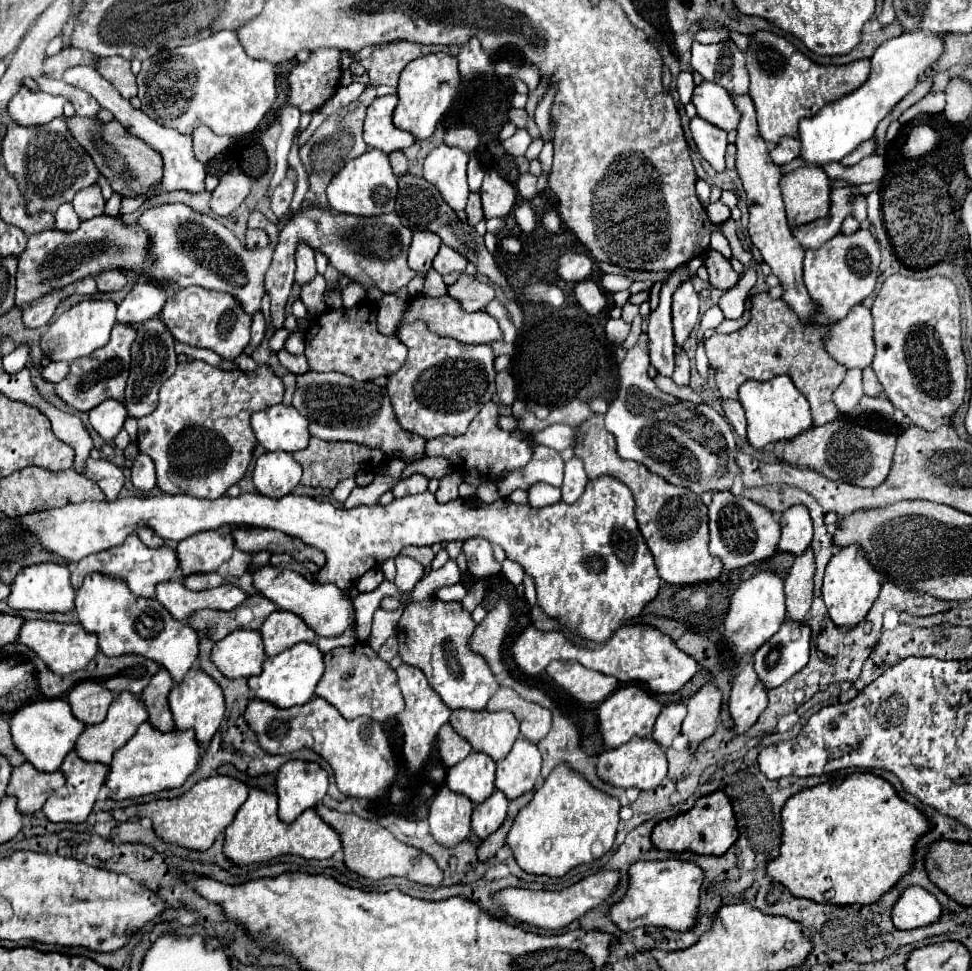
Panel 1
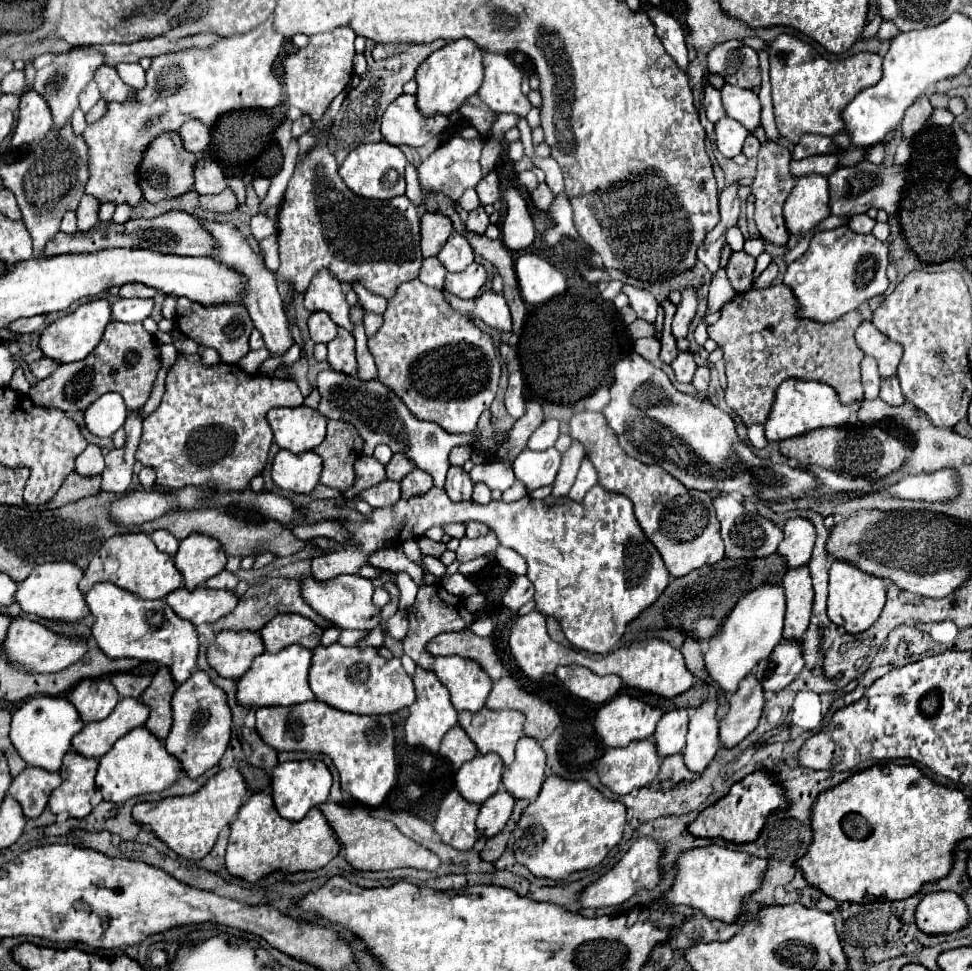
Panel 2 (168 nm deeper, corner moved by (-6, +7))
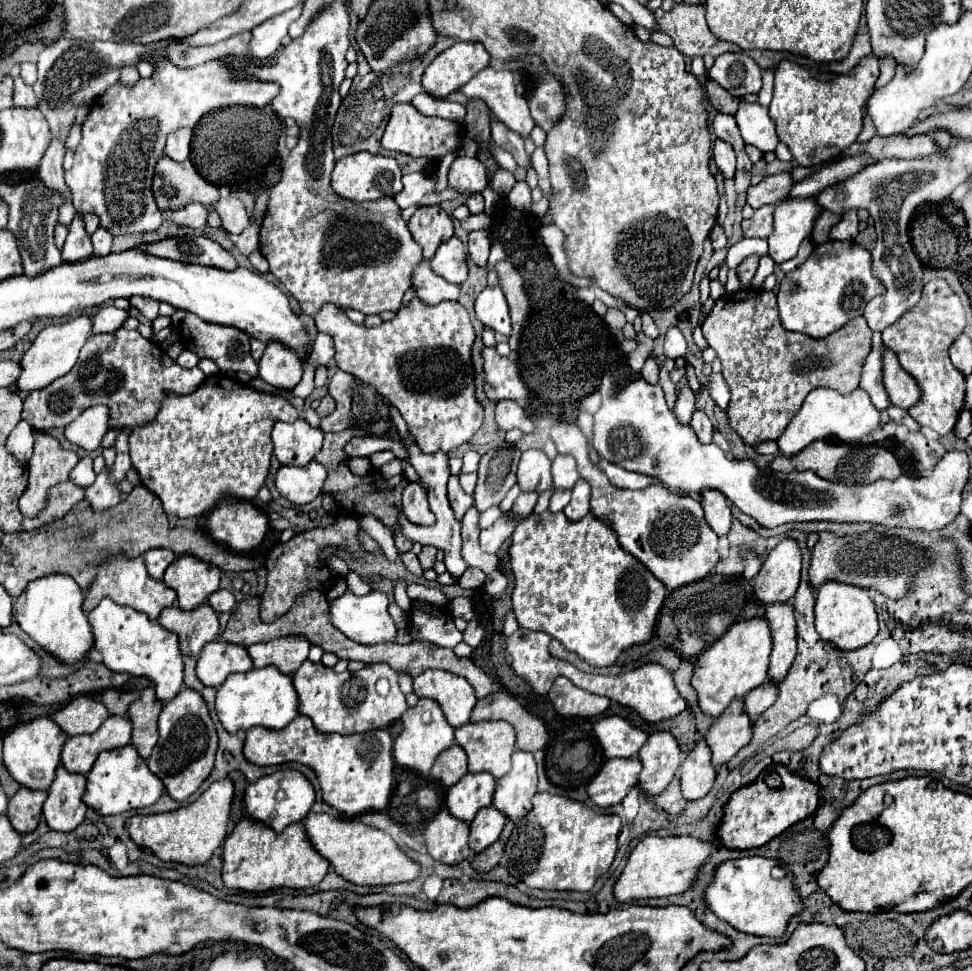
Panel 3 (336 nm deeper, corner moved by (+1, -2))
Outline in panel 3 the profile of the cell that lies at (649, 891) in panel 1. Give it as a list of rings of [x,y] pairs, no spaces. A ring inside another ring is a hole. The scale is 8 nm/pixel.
[[[743,857],[721,863],[715,871],[715,881],[705,893],[707,907],[735,929],[751,935],[783,937],[789,921],[805,911],[805,903],[793,883],[793,875],[779,867],[775,859]]]

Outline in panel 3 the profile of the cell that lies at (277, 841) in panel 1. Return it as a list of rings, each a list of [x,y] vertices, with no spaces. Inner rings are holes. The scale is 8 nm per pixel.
[[[243,817],[233,833],[225,839],[225,845],[223,845],[223,883],[229,887],[229,889],[241,889],[241,891],[255,891],[255,893],[261,893],[261,891],[269,891],[269,889],[281,889],[281,887],[289,887],[289,889],[307,889],[307,887],[313,887],[313,885],[319,885],[321,879],[327,875],[329,871],[329,861],[323,859],[315,849],[313,845],[309,843],[307,835],[305,835],[305,829],[301,823],[293,823],[289,825],[283,833],[275,833],[273,829],[261,825],[261,823],[255,823],[247,817]]]

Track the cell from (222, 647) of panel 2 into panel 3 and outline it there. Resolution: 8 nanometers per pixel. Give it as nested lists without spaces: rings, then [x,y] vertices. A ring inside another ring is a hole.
[[[225,641],[207,643],[197,661],[197,679],[207,687],[219,687],[231,673],[253,669],[253,661],[245,647]]]

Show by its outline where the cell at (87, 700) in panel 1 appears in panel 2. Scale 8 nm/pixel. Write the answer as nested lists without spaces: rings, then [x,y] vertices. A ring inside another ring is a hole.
[[[104,678],[82,680],[68,694],[68,700],[76,706],[84,724],[94,720],[104,720],[118,704],[118,698],[120,696],[116,688]]]

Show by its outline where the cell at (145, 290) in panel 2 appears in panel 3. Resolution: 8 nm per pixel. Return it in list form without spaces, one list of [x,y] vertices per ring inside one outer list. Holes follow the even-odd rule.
[[[131,297],[129,301],[131,301],[131,305],[135,305],[149,321],[157,319],[157,315],[159,315],[159,301],[155,301],[155,299],[151,299],[151,297]]]

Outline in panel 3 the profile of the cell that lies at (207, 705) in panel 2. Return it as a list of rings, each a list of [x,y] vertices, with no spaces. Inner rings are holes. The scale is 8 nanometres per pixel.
[[[193,689],[179,691],[169,703],[165,703],[159,715],[159,741],[147,759],[149,771],[163,781],[167,793],[175,801],[185,801],[209,777],[215,761],[215,751],[217,733],[203,697]]]

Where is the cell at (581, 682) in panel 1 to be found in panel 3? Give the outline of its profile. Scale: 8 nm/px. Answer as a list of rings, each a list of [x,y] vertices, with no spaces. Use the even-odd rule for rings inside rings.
[[[565,677],[555,679],[547,697],[561,717],[593,717],[609,707],[609,699],[579,689]]]

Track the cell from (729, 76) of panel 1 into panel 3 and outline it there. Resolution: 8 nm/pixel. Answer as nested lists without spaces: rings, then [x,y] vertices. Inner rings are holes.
[[[745,53],[719,55],[709,71],[709,79],[727,89],[733,97],[759,93],[761,89],[761,69]]]

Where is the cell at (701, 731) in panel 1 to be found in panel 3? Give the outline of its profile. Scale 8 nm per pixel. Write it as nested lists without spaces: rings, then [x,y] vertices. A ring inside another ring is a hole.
[[[699,737],[695,749],[685,757],[681,763],[681,791],[687,801],[703,799],[713,783],[715,783],[715,769],[711,765],[711,751],[707,743]]]

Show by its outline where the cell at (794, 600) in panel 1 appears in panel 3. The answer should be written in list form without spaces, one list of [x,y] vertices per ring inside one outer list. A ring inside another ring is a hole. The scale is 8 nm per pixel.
[[[769,605],[765,611],[765,619],[771,629],[773,653],[769,663],[769,681],[779,685],[795,659],[797,653],[797,633],[795,633],[795,615],[791,613],[791,605]]]

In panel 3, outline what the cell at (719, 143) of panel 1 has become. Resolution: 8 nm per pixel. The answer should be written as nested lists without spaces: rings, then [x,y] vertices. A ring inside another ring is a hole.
[[[717,139],[715,147],[713,147],[713,157],[715,157],[715,163],[717,163],[719,171],[723,173],[723,177],[725,179],[733,179],[735,177],[735,169],[737,169],[733,147],[729,143]]]

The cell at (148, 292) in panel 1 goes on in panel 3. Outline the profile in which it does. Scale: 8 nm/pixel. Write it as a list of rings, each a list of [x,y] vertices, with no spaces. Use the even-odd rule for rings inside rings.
[[[101,307],[99,313],[93,317],[93,333],[109,333],[123,325],[123,321],[129,317],[127,311],[117,307]]]

